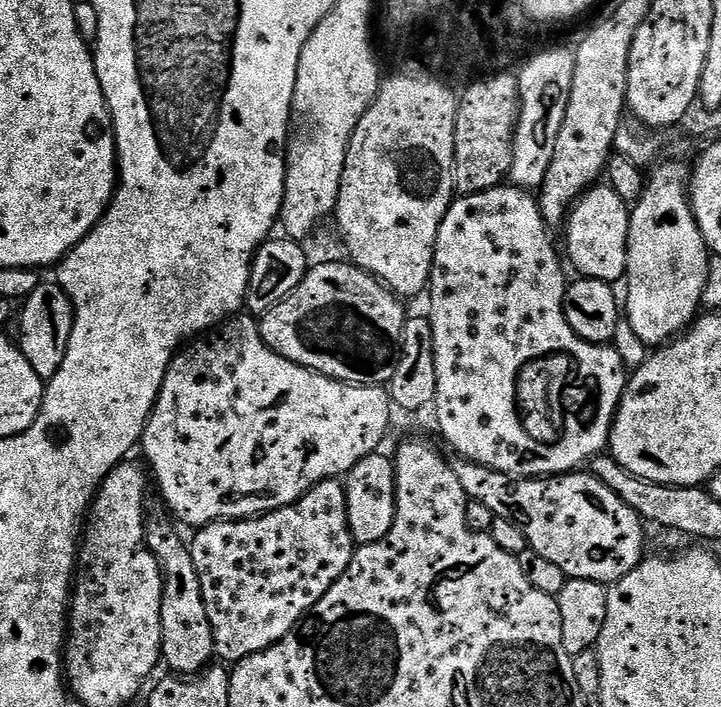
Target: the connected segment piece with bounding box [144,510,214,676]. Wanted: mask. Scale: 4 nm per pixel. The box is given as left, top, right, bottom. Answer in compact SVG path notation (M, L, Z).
M149 511L144 517L144 540L148 549L153 552L160 561L160 571L164 573L164 597L162 598L162 626L164 627L164 646L162 660L169 664L173 673L181 676L194 676L209 667L214 660L214 645L212 643L212 631L210 630L210 618L206 618L206 602L202 602L202 582L198 582L198 570L194 570L194 558L187 539L180 537L181 529L171 512Z

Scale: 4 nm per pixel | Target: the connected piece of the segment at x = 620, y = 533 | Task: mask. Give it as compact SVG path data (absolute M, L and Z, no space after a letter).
M465 458L453 459L451 465L469 500L477 500L482 502L482 506L490 506L496 518L512 520L514 526L518 526L518 530L526 534L529 548L542 554L542 558L555 562L573 580L593 580L611 586L630 574L630 570L637 568L641 560L645 559L645 521L634 510L630 510L630 506L626 506L626 502L622 502L622 498L618 498L614 490L610 490L609 486L588 470L573 470L547 478L513 478Z

